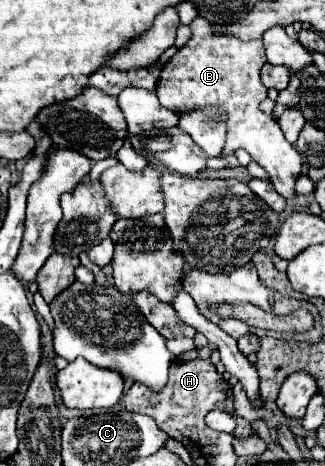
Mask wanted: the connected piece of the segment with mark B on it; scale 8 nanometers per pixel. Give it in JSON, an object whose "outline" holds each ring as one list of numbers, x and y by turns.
{"outline":[[201,17,191,23,191,31,193,37,187,41,187,45,179,49,161,69,161,77,157,81,157,97,161,105,181,113,209,105,223,107,229,115,229,131,223,155,245,149,255,163,265,167,281,197,295,197,295,181,303,169,301,153,285,141,277,121,259,109,259,103,267,97,267,87,259,79,259,71,265,65,263,41,241,41,237,37,217,35,213,33,211,23,203,21]]}

